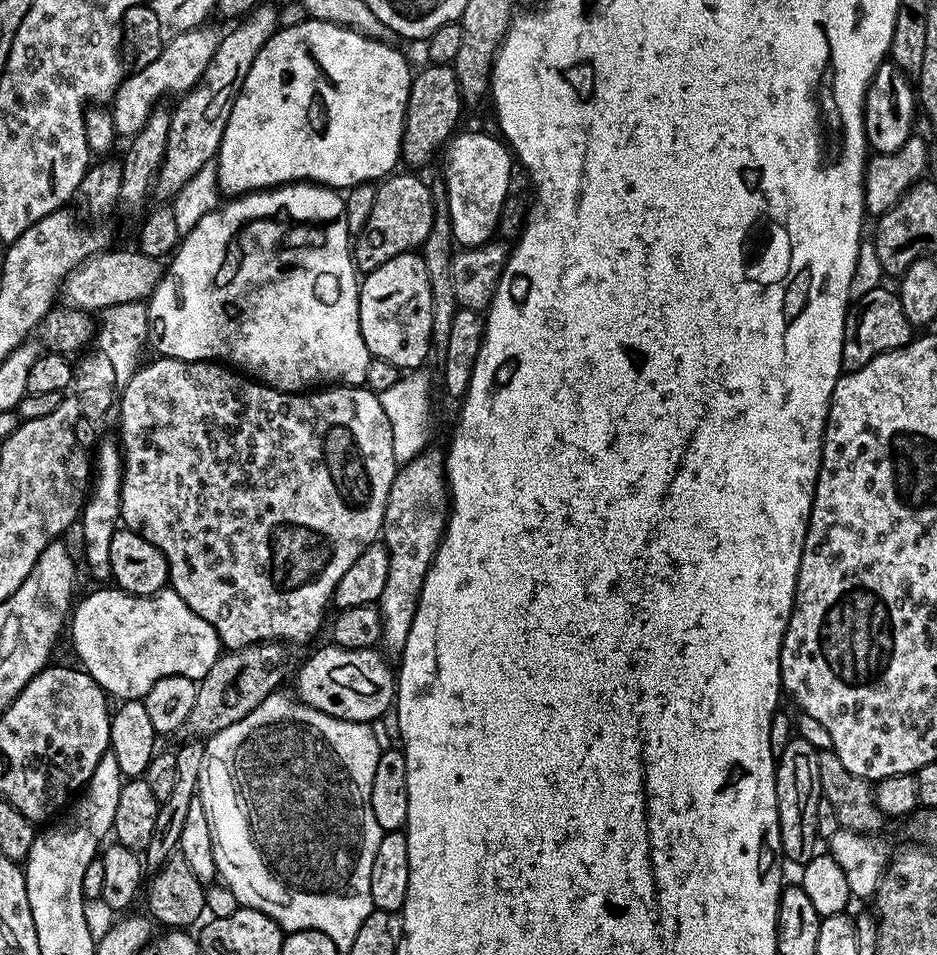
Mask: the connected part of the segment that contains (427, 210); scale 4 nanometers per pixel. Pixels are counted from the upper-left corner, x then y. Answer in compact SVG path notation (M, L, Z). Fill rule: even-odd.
M411 171L399 172L379 181L365 228L351 245L352 263L356 265L357 273L373 272L382 266L382 262L390 262L390 258L396 258L398 254L419 249L430 234L430 226L434 226L437 201L432 196L429 181L411 176L416 175Z

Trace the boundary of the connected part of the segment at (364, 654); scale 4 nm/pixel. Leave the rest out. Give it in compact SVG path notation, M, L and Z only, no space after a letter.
M335 646L320 648L304 665L299 665L295 673L296 680L295 695L303 702L309 704L314 710L322 710L322 714L330 714L339 720L349 720L359 724L368 724L376 720L384 711L393 707L396 698L397 673L387 664L383 651L376 648L367 648L366 650L346 650Z

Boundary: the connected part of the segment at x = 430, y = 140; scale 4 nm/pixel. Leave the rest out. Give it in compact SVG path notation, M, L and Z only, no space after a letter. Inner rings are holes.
M428 64L417 71L412 78L410 98L406 106L404 137L400 155L405 165L413 169L420 168L432 160L432 155L439 153L457 131L456 123L460 120L460 111L466 105L460 97L460 87L456 81L456 70L450 64Z

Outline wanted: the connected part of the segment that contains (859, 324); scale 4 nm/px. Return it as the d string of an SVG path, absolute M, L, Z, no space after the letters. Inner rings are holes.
M872 288L860 301L853 303L848 310L844 323L844 345L842 362L844 368L851 370L866 366L883 352L893 352L896 348L905 348L914 339L914 325L906 318L902 302L895 291L888 288Z

